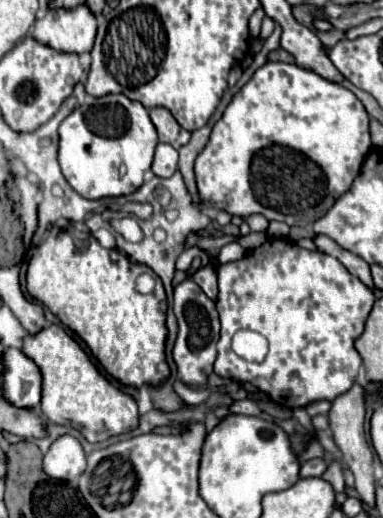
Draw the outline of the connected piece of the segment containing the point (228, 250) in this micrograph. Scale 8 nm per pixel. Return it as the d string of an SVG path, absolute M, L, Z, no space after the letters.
M229 243L219 251L219 263L237 261L237 259L241 259L241 255L245 255L245 249L239 243Z

